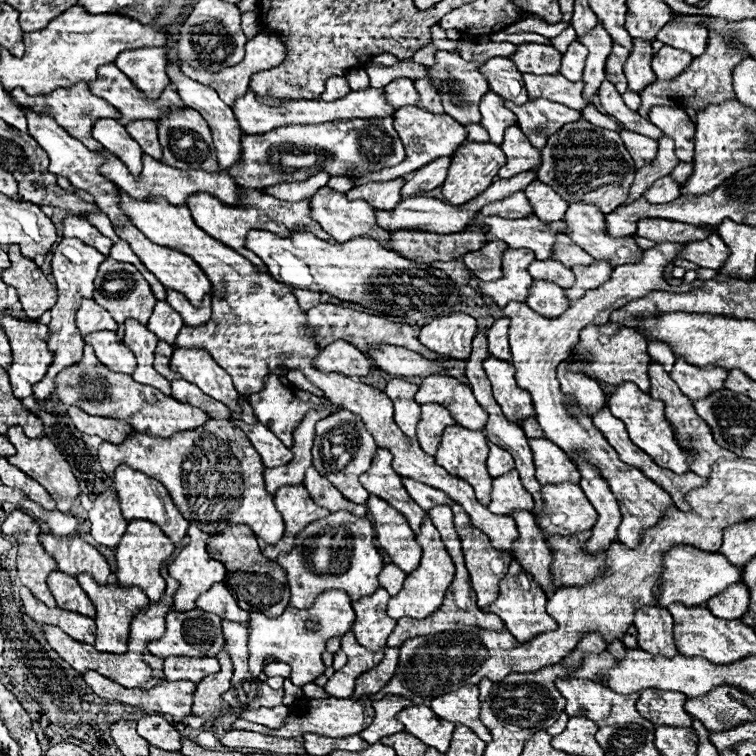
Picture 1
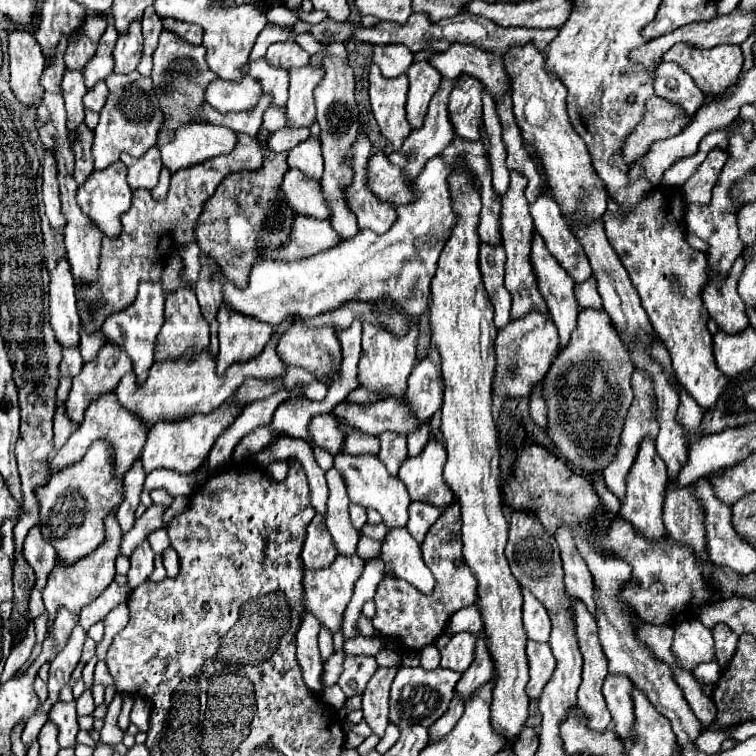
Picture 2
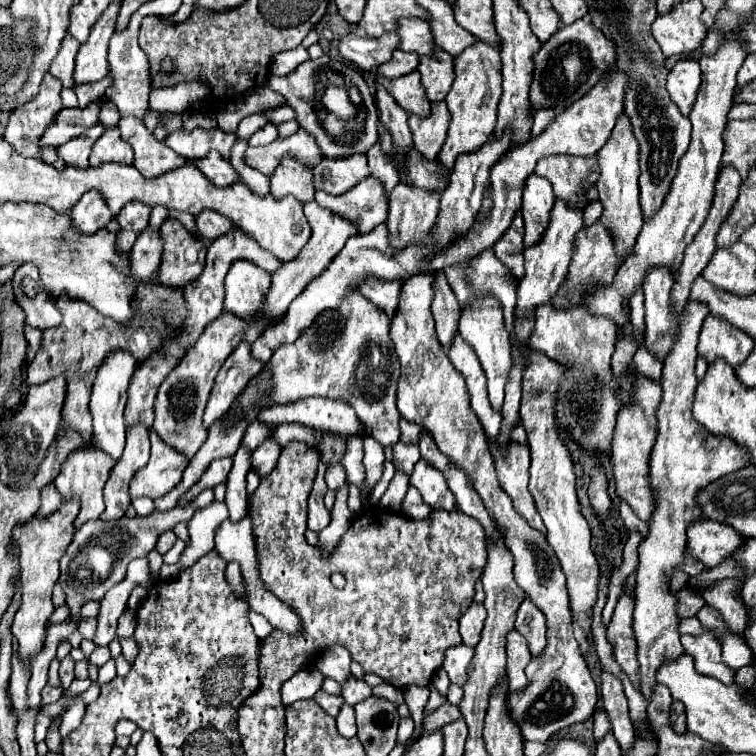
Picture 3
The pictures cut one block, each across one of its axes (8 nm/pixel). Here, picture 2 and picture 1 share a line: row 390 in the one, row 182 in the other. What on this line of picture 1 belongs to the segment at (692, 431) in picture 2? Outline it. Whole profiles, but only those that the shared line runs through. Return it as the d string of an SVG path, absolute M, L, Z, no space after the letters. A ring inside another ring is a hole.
M680 162L676 168L674 168L674 172L670 174L678 184L686 184L688 182L688 178L690 178L690 174L692 174L692 164L686 164L686 162Z

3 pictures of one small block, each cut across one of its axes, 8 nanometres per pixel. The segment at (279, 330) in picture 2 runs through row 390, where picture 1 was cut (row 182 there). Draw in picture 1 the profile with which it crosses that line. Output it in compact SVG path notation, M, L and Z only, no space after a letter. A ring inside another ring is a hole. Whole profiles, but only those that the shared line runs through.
M102 150L100 152L106 162L100 166L100 174L104 174L110 182L114 182L118 188L122 188L128 196L132 198L138 198L138 200L148 200L148 198L166 198L170 204L174 206L182 206L186 204L186 198L190 194L196 194L196 192L208 192L212 196L216 196L218 200L222 200L224 204L236 204L238 202L238 190L240 186L234 182L234 178L230 178L226 172L204 172L204 170L178 170L178 168L172 168L172 166L164 166L160 160L154 160L150 156L142 156L142 162L144 162L144 168L142 168L142 174L140 176L132 176L128 170L126 170L126 164L110 154L108 150Z

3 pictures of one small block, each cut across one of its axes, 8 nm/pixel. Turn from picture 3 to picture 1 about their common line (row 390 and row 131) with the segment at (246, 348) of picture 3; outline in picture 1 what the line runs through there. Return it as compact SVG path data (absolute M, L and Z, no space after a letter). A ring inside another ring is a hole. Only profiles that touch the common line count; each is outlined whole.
M168 62L166 74L170 76L170 82L176 86L176 90L178 90L178 94L180 94L182 102L184 102L186 106L198 110L198 112L202 114L202 118L208 122L208 126L210 126L210 130L212 130L212 136L214 136L214 146L216 146L220 170L228 170L234 162L238 162L238 154L240 154L240 150L242 150L240 138L242 138L242 134L244 134L244 132L240 130L236 118L234 118L232 108L230 108L228 104L224 104L224 102L218 98L218 94L216 94L210 86L200 84L200 82L192 80L192 78L184 76L184 74L180 72L180 66L178 66L176 62Z

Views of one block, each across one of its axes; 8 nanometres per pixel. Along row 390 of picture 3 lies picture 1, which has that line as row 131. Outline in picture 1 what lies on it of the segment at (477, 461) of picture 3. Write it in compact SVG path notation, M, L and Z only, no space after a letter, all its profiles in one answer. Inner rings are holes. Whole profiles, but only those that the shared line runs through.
M402 106L402 108L398 108L398 114L394 114L394 128L398 130L398 134L404 142L406 160L400 162L398 166L384 168L384 170L378 170L378 172L370 172L370 174L362 174L362 176L346 174L354 182L354 186L362 186L366 182L386 182L390 178L410 174L410 172L418 170L418 166L426 166L426 162L432 162L434 158L452 156L454 150L458 146L462 146L468 138L466 128L462 124L454 122L454 118L450 118L448 114L432 114L430 110L424 110L420 106Z

